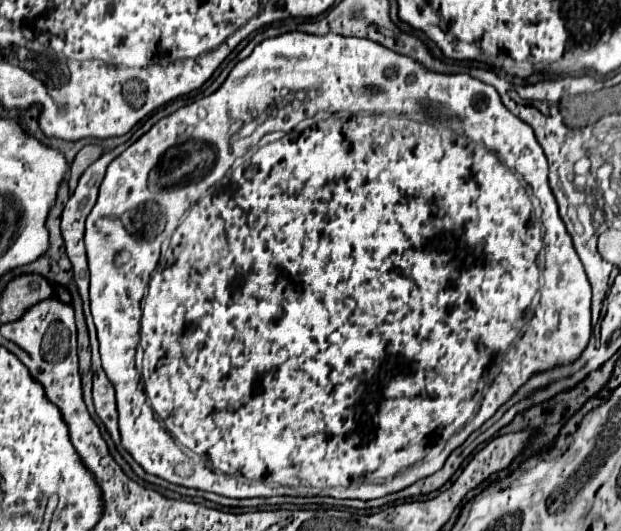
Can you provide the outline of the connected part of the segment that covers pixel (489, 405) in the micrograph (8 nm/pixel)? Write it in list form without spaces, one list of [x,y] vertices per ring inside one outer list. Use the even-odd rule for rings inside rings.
[[[291,31],[291,33],[283,33],[283,35],[279,35],[279,37],[273,37],[273,39],[265,39],[265,41],[263,41],[263,43],[259,43],[259,45],[257,45],[257,47],[255,47],[255,49],[253,49],[253,53],[251,53],[251,55],[249,55],[249,57],[247,57],[247,59],[243,59],[243,61],[241,61],[241,63],[237,63],[237,65],[235,65],[235,69],[233,69],[233,71],[231,71],[231,73],[229,73],[229,77],[227,77],[227,79],[225,79],[225,83],[223,83],[223,85],[221,85],[221,87],[219,87],[219,89],[217,89],[217,91],[215,91],[215,93],[211,93],[211,95],[209,95],[209,97],[203,97],[203,99],[197,99],[197,101],[195,101],[195,103],[191,103],[191,105],[185,105],[185,107],[181,107],[181,109],[179,109],[179,111],[175,111],[175,113],[173,113],[173,115],[169,115],[169,117],[165,117],[165,119],[161,119],[161,121],[157,121],[157,123],[155,123],[155,125],[153,125],[153,127],[151,127],[151,129],[149,129],[149,131],[147,131],[147,133],[145,133],[145,135],[141,135],[141,137],[139,137],[139,139],[137,139],[137,141],[135,141],[135,143],[133,143],[133,145],[131,145],[131,147],[127,147],[127,149],[125,149],[125,151],[123,151],[123,153],[121,153],[121,155],[119,155],[119,157],[117,157],[117,159],[113,159],[113,161],[111,161],[111,163],[109,163],[109,167],[107,167],[107,175],[105,175],[105,179],[103,179],[103,183],[101,183],[101,189],[99,189],[99,199],[97,199],[97,203],[95,203],[95,207],[93,207],[93,211],[91,211],[91,213],[89,213],[89,217],[87,217],[87,225],[85,225],[85,249],[87,249],[87,259],[89,259],[89,271],[91,271],[91,313],[93,313],[93,319],[95,319],[95,327],[97,327],[97,337],[99,337],[99,345],[101,345],[101,363],[102,363],[102,367],[103,367],[103,370],[104,370],[104,371],[105,371],[105,373],[107,373],[107,377],[109,377],[109,379],[111,379],[111,383],[113,383],[113,387],[114,387],[114,389],[115,389],[115,397],[116,397],[116,405],[117,405],[117,411],[119,411],[119,431],[121,431],[121,445],[123,445],[123,447],[125,447],[125,449],[127,449],[127,451],[129,451],[129,453],[131,453],[131,457],[133,457],[133,459],[135,459],[135,461],[137,461],[137,463],[139,463],[139,465],[141,465],[141,467],[143,467],[143,469],[145,469],[145,471],[147,471],[147,473],[151,473],[151,475],[157,475],[157,477],[161,477],[161,479],[165,479],[165,481],[169,481],[169,483],[177,483],[177,485],[183,485],[183,487],[193,487],[193,489],[203,489],[203,491],[213,491],[213,493],[217,493],[217,495],[225,495],[225,497],[237,497],[237,499],[245,499],[245,497],[273,497],[273,496],[285,496],[285,495],[286,495],[286,496],[301,496],[301,497],[311,497],[311,496],[329,496],[329,497],[339,497],[339,499],[375,499],[375,497],[384,497],[384,496],[386,496],[386,495],[388,495],[388,494],[391,494],[391,493],[395,493],[395,492],[398,492],[398,491],[399,491],[399,490],[401,490],[401,489],[405,489],[405,487],[407,487],[407,485],[411,485],[411,483],[415,483],[415,481],[417,481],[417,479],[421,479],[421,477],[427,477],[427,475],[431,475],[431,473],[435,473],[435,471],[437,471],[437,469],[439,469],[439,467],[441,467],[441,465],[443,465],[443,463],[445,463],[445,459],[447,459],[447,453],[445,453],[445,455],[441,455],[441,453],[442,453],[442,452],[443,452],[443,449],[445,449],[445,443],[447,443],[447,441],[449,441],[449,439],[451,439],[451,437],[453,437],[453,435],[455,435],[455,433],[459,433],[459,432],[460,432],[460,431],[461,431],[461,439],[459,439],[459,441],[457,441],[457,445],[455,445],[455,447],[459,447],[459,445],[461,445],[461,443],[463,443],[463,441],[465,441],[465,439],[467,439],[467,437],[469,437],[469,435],[471,435],[471,433],[473,433],[473,431],[475,431],[475,429],[479,429],[479,427],[481,427],[481,425],[483,425],[483,423],[485,423],[485,421],[487,421],[487,419],[489,419],[489,417],[493,417],[493,413],[495,413],[495,411],[497,411],[497,409],[499,409],[499,407],[501,407],[501,405],[503,405],[503,403],[505,403],[505,401],[507,401],[507,399],[509,399],[509,397],[511,397],[511,395],[513,395],[513,393],[515,393],[515,391],[517,391],[517,389],[519,389],[519,387],[521,387],[521,385],[523,385],[523,383],[525,383],[525,381],[527,381],[527,379],[529,379],[529,377],[531,377],[531,375],[533,375],[533,373],[537,373],[537,371],[543,371],[543,369],[551,369],[551,367],[555,367],[555,365],[561,365],[561,363],[569,363],[569,361],[573,361],[573,359],[577,359],[577,357],[579,357],[579,353],[581,353],[581,351],[583,351],[583,349],[585,349],[585,345],[587,345],[587,341],[589,341],[589,335],[591,335],[591,287],[589,287],[589,281],[587,281],[587,275],[585,275],[585,269],[583,269],[583,267],[581,267],[581,261],[579,261],[579,257],[577,257],[577,253],[575,253],[575,247],[573,247],[573,243],[571,243],[571,235],[569,235],[569,233],[567,233],[567,229],[565,229],[565,223],[563,223],[563,221],[561,221],[561,217],[559,217],[559,211],[557,211],[557,203],[555,203],[555,197],[553,197],[553,193],[551,193],[551,187],[549,187],[549,181],[547,181],[547,159],[545,159],[545,155],[543,155],[543,149],[541,149],[541,145],[539,145],[539,143],[537,143],[537,139],[535,139],[535,133],[533,133],[533,129],[531,129],[531,127],[529,127],[529,125],[527,125],[527,123],[525,123],[525,121],[521,121],[521,119],[519,119],[519,117],[515,117],[515,115],[513,115],[513,113],[511,113],[511,111],[509,111],[509,109],[507,109],[507,107],[505,107],[505,105],[503,105],[503,103],[501,103],[501,97],[499,97],[499,93],[497,93],[497,91],[495,91],[495,89],[493,89],[493,87],[491,87],[491,85],[487,85],[487,83],[483,83],[483,81],[477,81],[477,79],[473,79],[473,77],[471,77],[471,75],[467,75],[467,73],[457,73],[457,75],[441,75],[441,73],[435,73],[435,71],[429,71],[429,69],[425,69],[425,67],[421,67],[421,65],[419,65],[419,63],[417,63],[417,61],[413,61],[413,59],[407,59],[407,57],[405,57],[405,55],[397,55],[397,53],[393,53],[393,51],[389,51],[389,49],[387,49],[387,47],[381,47],[381,45],[379,45],[379,43],[373,43],[373,41],[369,41],[369,39],[359,39],[359,37],[343,37],[343,35],[337,35],[337,33],[327,33],[327,35],[307,35],[307,33],[301,33],[301,31]],[[291,91],[313,91],[313,97],[316,97],[316,98],[314,98],[314,99],[313,99],[313,100],[311,100],[311,101],[312,101],[312,102],[311,102],[311,105],[312,105],[312,108],[313,108],[313,109],[314,109],[314,110],[315,110],[315,111],[319,111],[319,110],[321,110],[321,111],[327,111],[327,112],[329,112],[329,113],[339,113],[339,112],[342,112],[342,113],[348,113],[348,114],[349,114],[349,117],[341,117],[341,119],[339,119],[339,117],[331,117],[331,119],[328,119],[328,120],[326,120],[326,121],[325,121],[325,122],[320,122],[320,123],[319,123],[319,124],[318,124],[318,125],[317,125],[317,126],[316,126],[316,127],[317,127],[317,128],[315,128],[315,129],[314,129],[314,133],[313,133],[313,128],[308,128],[308,129],[306,129],[306,130],[304,130],[304,131],[303,131],[303,132],[301,132],[301,133],[299,133],[299,134],[298,134],[298,135],[297,135],[297,136],[296,136],[296,137],[295,137],[295,138],[294,138],[294,139],[291,139],[291,141],[275,141],[275,142],[272,142],[272,143],[269,143],[269,144],[267,144],[267,145],[265,145],[265,147],[260,147],[260,148],[259,148],[259,150],[258,150],[258,151],[257,151],[257,153],[255,153],[255,155],[253,155],[253,159],[251,159],[251,161],[249,161],[249,163],[247,163],[247,165],[243,165],[243,167],[239,167],[239,169],[235,169],[235,171],[233,171],[233,173],[231,173],[231,175],[229,175],[229,183],[227,183],[227,185],[221,185],[221,187],[219,187],[219,185],[218,185],[218,184],[217,184],[217,185],[213,185],[213,183],[215,183],[215,181],[219,181],[219,179],[221,179],[221,177],[223,177],[223,175],[225,175],[225,171],[227,171],[227,169],[229,169],[229,167],[231,167],[231,163],[233,163],[233,161],[235,161],[235,157],[241,157],[241,155],[245,155],[245,153],[247,153],[247,151],[249,151],[249,147],[253,147],[253,145],[257,145],[257,143],[259,143],[259,139],[261,139],[261,137],[263,137],[263,135],[265,135],[265,133],[271,133],[271,131],[275,131],[275,129],[281,129],[281,131],[291,131],[291,129],[293,129],[293,127],[295,127],[295,125],[297,125],[297,123],[299,123],[299,111],[293,111],[293,107],[291,107],[291,103],[299,103],[299,99],[297,99],[297,93],[291,93]],[[266,109],[267,109],[267,111],[269,111],[269,113],[267,113],[267,115],[259,115],[259,111],[265,111],[265,110],[266,110]],[[189,139],[199,139],[199,141],[205,141],[205,143],[209,143],[209,147],[213,147],[213,151],[217,151],[217,163],[213,163],[213,171],[209,171],[209,175],[205,175],[205,179],[201,179],[201,183],[187,183],[187,185],[171,185],[171,187],[163,187],[163,189],[159,189],[159,191],[151,191],[151,187],[149,187],[149,189],[147,189],[147,177],[149,177],[149,173],[151,173],[151,169],[153,169],[153,167],[155,167],[155,165],[157,165],[157,163],[159,163],[159,157],[161,157],[161,155],[163,155],[163,153],[165,153],[165,151],[167,151],[167,149],[171,149],[171,147],[175,147],[175,145],[181,145],[181,143],[185,143],[185,141],[189,141]],[[457,141],[458,141],[458,142],[459,142],[459,147],[463,147],[463,145],[465,145],[465,147],[466,147],[466,146],[468,146],[468,143],[469,143],[469,155],[463,155],[463,153],[455,153],[455,151],[453,151],[453,149],[455,149],[455,144],[456,144],[456,143],[457,143]],[[544,268],[545,268],[545,271],[543,271],[543,277],[545,277],[545,283],[543,283],[543,287],[541,287],[541,289],[539,289],[539,277],[540,277],[540,272],[541,272],[541,270],[542,270],[542,269],[544,269]],[[537,289],[539,289],[539,291],[541,291],[541,299],[539,299],[539,303],[537,303],[537,307],[535,307],[535,313],[533,313],[533,312],[534,312],[534,310],[533,310],[533,308],[534,308],[534,306],[532,306],[532,305],[533,305],[533,301],[534,301],[534,299],[535,299],[535,296],[534,296],[534,295],[535,295],[535,293],[537,293]],[[138,344],[139,344],[139,345],[141,345],[141,347],[143,347],[143,379],[145,379],[145,389],[142,389],[142,384],[141,384],[141,382],[140,382],[140,379],[141,379],[141,374],[140,374],[140,372],[139,372],[139,371],[138,371],[138,369],[137,369],[137,368],[136,368],[136,364],[135,364],[135,354],[136,354],[136,351],[137,351],[137,347],[138,347]],[[505,351],[507,351],[507,359],[505,359],[505,363],[503,363],[503,371],[501,371],[501,373],[499,373],[499,375],[497,375],[497,377],[495,377],[495,381],[493,381],[493,383],[491,383],[491,379],[493,379],[493,377],[491,377],[491,371],[493,371],[493,367],[499,367],[499,363],[501,363],[501,357],[503,357],[503,353],[505,353]],[[397,355],[399,355],[399,357],[403,357],[403,363],[399,363],[399,365],[397,365],[397,367],[395,367],[395,357],[397,357]],[[155,413],[157,413],[157,415],[159,415],[159,417],[161,417],[161,419],[163,419],[163,423],[157,423],[157,419],[155,419]],[[175,441],[179,441],[179,443],[181,443],[181,445],[185,445],[185,447],[189,447],[189,449],[191,449],[191,451],[193,451],[193,453],[197,453],[197,455],[201,455],[201,457],[203,457],[203,461],[199,461],[199,463],[193,463],[193,459],[191,459],[191,457],[187,457],[187,455],[185,455],[185,453],[183,453],[183,451],[181,451],[181,447],[179,447],[179,445],[177,445],[177,443],[175,443]],[[405,461],[409,461],[409,463],[411,463],[411,461],[415,461],[415,463],[413,463],[413,467],[405,467]],[[179,463],[191,463],[191,465],[193,465],[193,475],[189,475],[189,477],[181,477],[181,475],[177,475],[177,473],[175,473],[175,469],[177,469],[177,465],[179,465]]]

